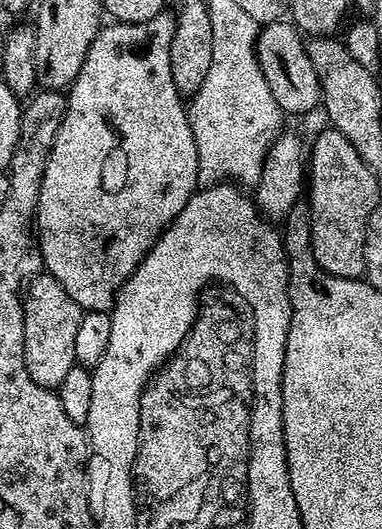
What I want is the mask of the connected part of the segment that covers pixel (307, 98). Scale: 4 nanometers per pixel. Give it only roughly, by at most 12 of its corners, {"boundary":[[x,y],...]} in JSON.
{"boundary":[[294,23],[266,24],[255,42],[265,85],[284,116],[321,91]]}

